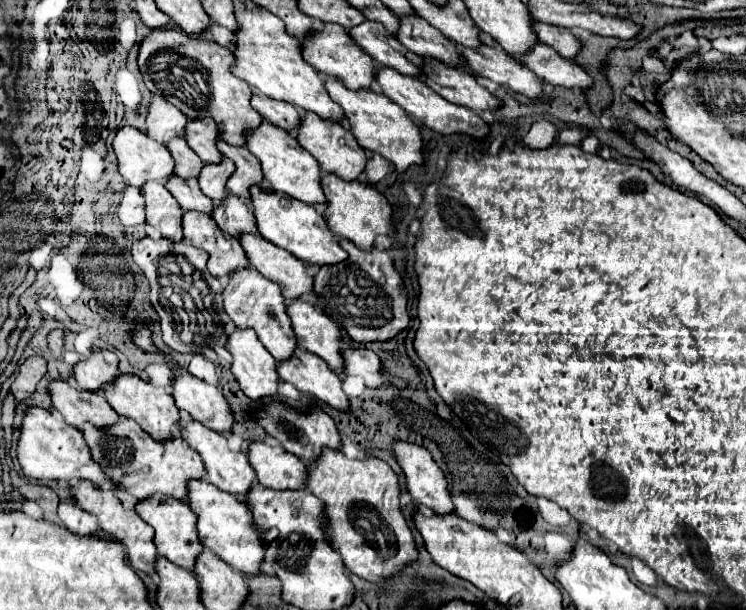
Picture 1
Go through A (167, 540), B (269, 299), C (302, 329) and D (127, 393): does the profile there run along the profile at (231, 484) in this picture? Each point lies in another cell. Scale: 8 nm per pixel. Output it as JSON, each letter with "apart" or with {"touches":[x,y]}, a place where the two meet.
{"A":"apart","B":"apart","C":"apart","D":{"touches":[176,425]}}

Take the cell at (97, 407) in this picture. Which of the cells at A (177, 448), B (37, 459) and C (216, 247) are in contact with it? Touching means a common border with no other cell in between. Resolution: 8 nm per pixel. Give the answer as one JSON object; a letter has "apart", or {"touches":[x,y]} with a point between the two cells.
{"A":{"touches":[98,426]},"B":{"touches":[64,419]},"C":"apart"}

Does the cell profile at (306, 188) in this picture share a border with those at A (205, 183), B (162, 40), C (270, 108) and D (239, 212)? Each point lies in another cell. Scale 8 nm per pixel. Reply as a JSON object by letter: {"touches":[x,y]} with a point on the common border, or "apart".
{"A":"apart","B":{"touches":[250,128]},"C":{"touches":[278,126]},"D":"apart"}

